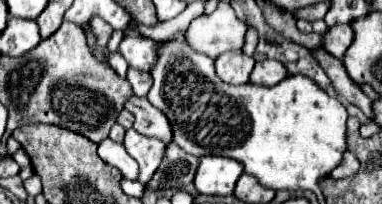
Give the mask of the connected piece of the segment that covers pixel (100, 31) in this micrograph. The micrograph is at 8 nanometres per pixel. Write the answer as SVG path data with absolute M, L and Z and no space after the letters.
M92 17L92 21L90 21L90 25L92 25L92 31L94 31L94 35L98 37L98 49L94 51L94 55L100 59L100 61L104 61L106 63L106 59L104 59L104 55L102 55L102 49L106 47L106 43L108 43L108 39L110 39L110 35L112 35L112 27L110 27L110 23L106 23L102 17Z

